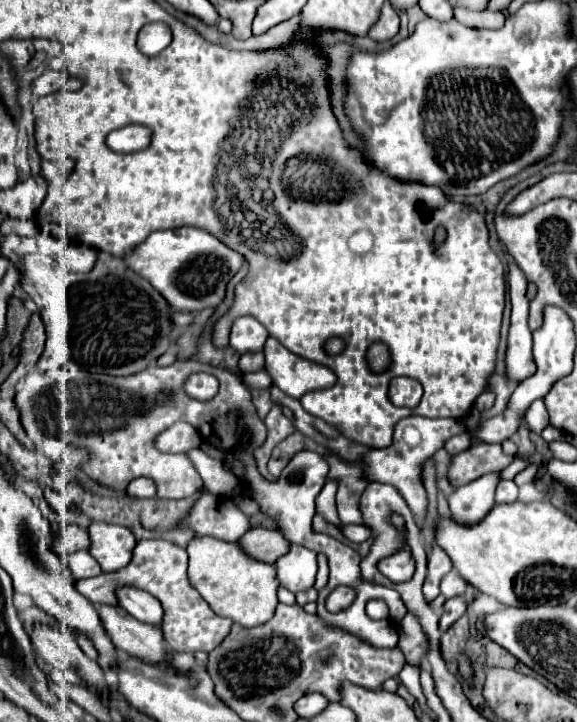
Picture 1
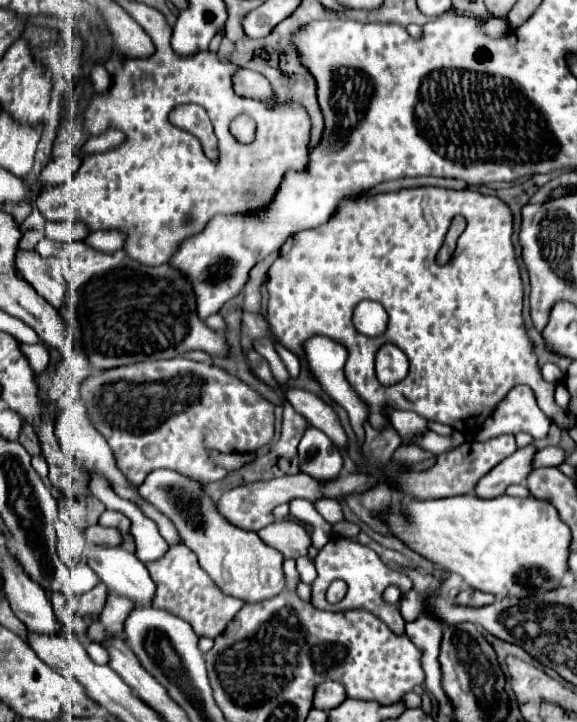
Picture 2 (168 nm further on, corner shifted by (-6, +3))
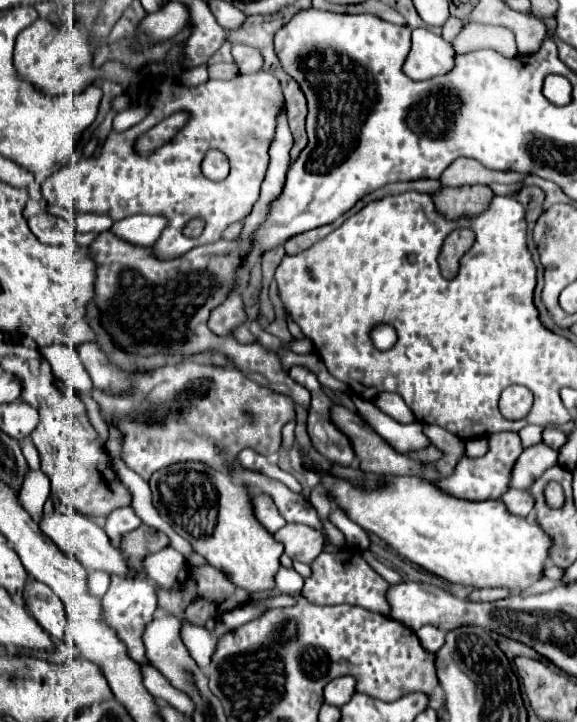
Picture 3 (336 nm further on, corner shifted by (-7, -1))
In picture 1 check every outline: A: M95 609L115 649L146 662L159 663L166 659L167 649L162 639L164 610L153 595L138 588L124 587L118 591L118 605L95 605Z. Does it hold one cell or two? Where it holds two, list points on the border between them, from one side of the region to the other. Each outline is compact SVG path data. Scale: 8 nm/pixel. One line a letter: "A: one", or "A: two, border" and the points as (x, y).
A: two, border (117, 605), (120, 605), (139, 621), (161, 627)

